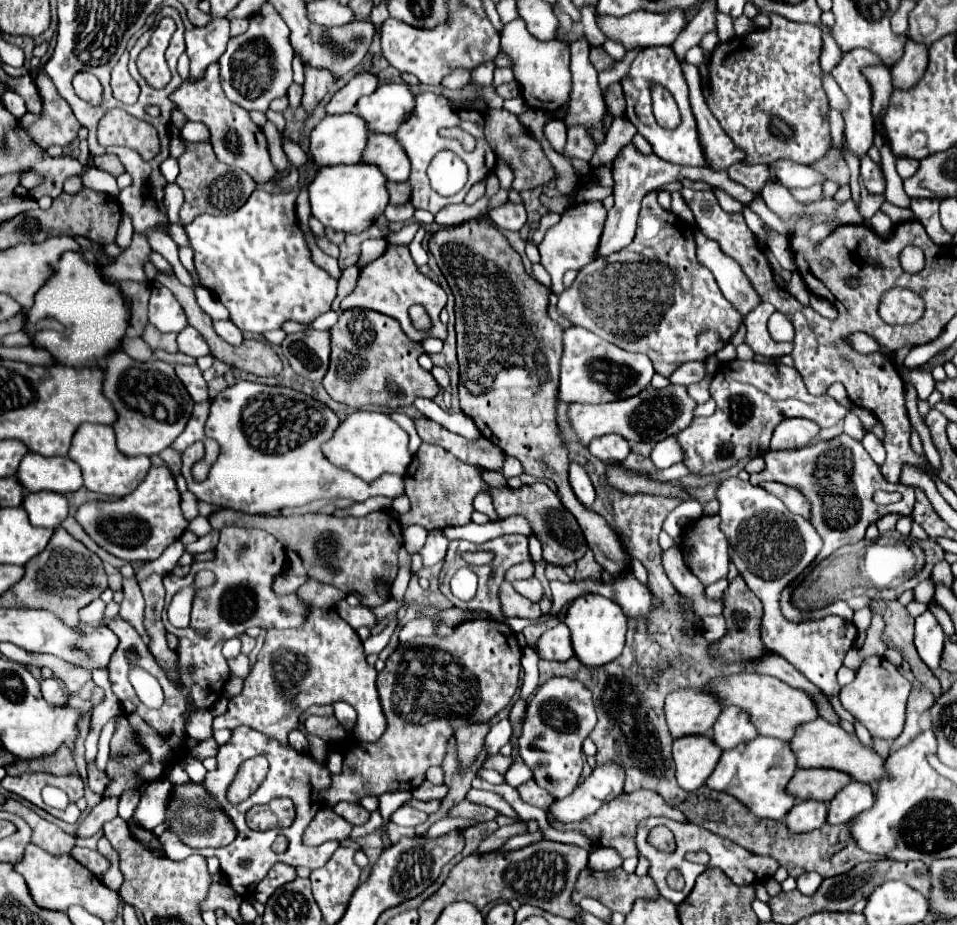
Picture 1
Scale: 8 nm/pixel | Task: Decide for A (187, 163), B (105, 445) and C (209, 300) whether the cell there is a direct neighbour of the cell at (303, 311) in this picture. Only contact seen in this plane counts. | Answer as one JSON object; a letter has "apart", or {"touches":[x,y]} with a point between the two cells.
{"A":{"touches":[221,214]},"B":"apart","C":{"touches":[218,299]}}

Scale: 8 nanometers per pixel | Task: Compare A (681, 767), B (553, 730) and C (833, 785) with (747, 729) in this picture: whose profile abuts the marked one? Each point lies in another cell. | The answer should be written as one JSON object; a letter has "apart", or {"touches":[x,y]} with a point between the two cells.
{"A":{"touches":[714,743]},"B":"apart","C":"apart"}

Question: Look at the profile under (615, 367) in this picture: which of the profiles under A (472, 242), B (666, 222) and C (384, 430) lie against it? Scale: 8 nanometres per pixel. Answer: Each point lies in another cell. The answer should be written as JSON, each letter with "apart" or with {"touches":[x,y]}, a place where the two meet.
{"A":{"touches":[559,366]},"B":{"touches":[617,344]},"C":"apart"}

